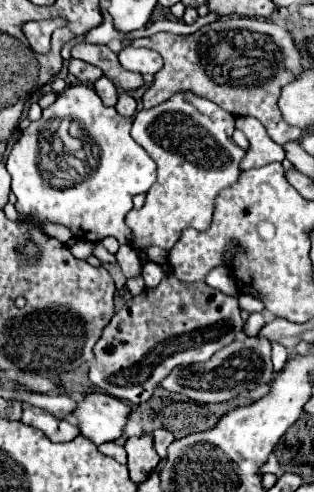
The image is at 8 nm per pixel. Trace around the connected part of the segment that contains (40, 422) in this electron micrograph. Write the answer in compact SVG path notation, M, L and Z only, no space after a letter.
M24 409L22 421L26 425L34 425L36 429L44 431L44 435L52 441L70 441L80 433L78 427L72 425L70 421L58 419L52 413L42 411L42 409Z

